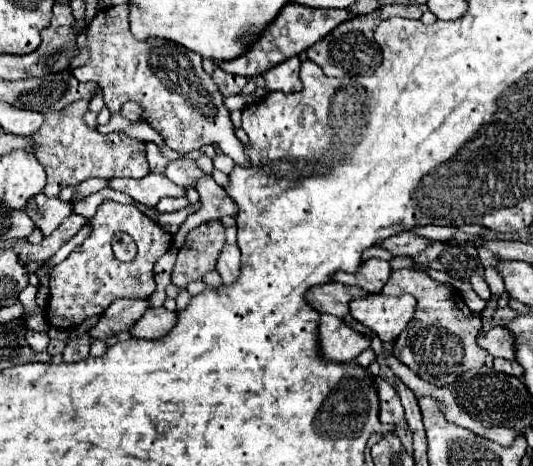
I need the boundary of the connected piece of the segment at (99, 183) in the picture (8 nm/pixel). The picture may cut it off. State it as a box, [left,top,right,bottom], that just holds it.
[70,179,108,205]

